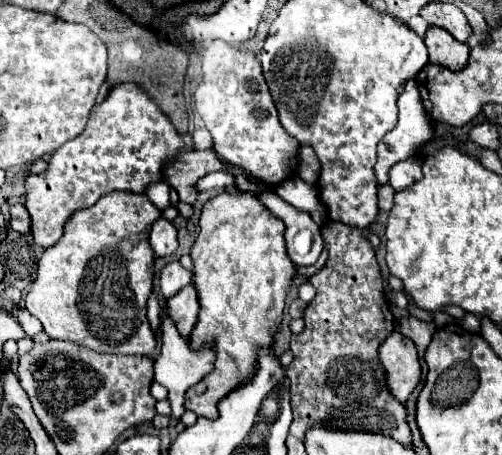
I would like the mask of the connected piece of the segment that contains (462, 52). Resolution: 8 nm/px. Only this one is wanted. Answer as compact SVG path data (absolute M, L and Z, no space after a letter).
M429 28L425 32L425 44L429 48L429 62L447 66L451 70L463 70L469 60L467 44L455 40L443 28Z

